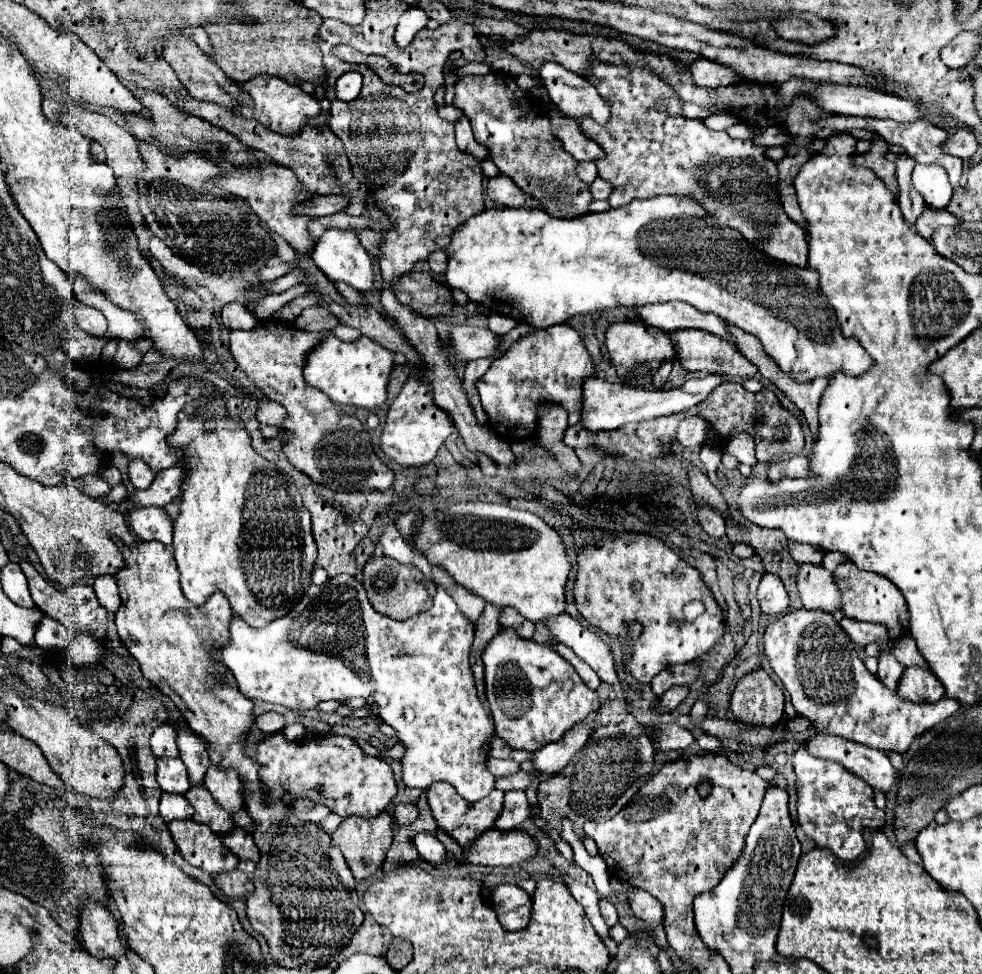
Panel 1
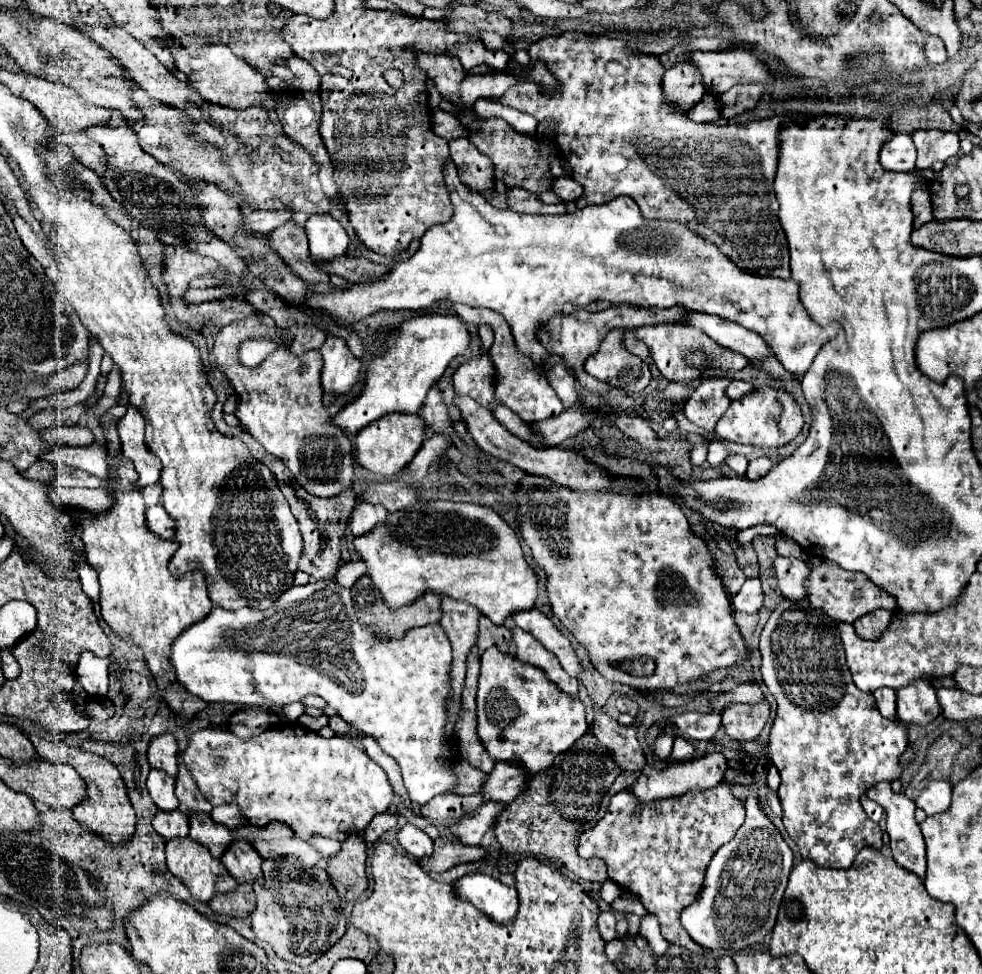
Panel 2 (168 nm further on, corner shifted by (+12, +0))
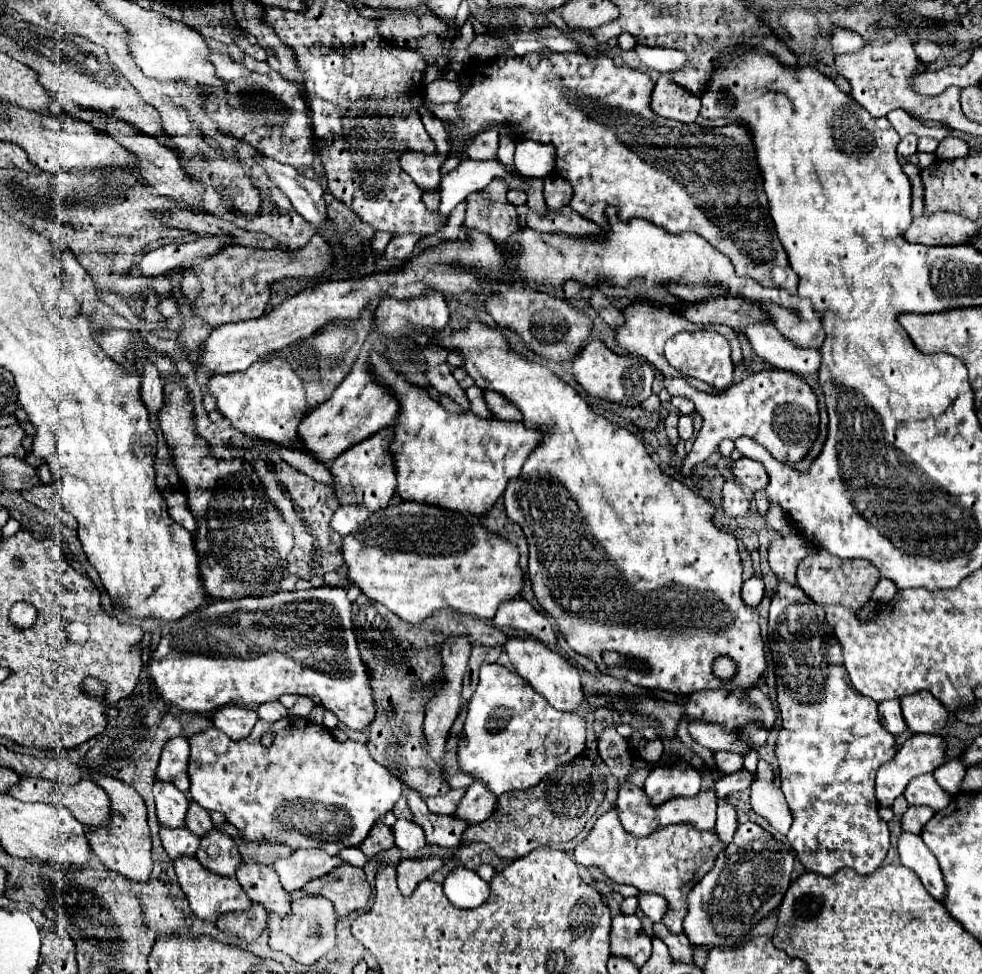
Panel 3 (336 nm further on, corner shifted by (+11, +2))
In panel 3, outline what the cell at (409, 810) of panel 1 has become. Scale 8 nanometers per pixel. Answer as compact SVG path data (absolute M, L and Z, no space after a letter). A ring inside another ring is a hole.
M378 820L378 822L372 826L372 830L370 830L370 834L366 836L366 840L360 844L360 850L370 858L370 856L374 856L374 854L378 854L378 852L382 852L382 850L386 850L386 848L390 848L390 846L394 846L392 828L386 826L382 820Z

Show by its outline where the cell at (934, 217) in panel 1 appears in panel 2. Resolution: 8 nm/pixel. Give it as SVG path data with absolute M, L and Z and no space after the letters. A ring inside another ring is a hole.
M917 188L913 192L913 196L911 196L911 208L913 208L913 214L915 214L913 228L921 228L923 224L933 220L933 208L931 208L931 198L929 198L927 190Z

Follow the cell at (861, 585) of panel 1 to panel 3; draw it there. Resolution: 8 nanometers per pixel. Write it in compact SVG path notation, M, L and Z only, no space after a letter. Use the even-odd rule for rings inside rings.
M812 550L798 566L798 586L820 606L846 606L852 612L858 612L868 600L872 590L880 580L878 570L870 562L844 562L826 550Z

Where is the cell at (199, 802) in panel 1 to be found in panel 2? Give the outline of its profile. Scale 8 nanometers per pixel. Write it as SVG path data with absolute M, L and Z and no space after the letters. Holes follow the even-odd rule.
M197 814L197 816L189 816L189 822L191 822L191 832L189 836L193 840L197 840L199 844L203 844L211 854L213 858L221 860L223 852L231 846L233 842L233 836L231 836L231 830L225 828L223 824L215 824L211 820L211 816L207 814Z

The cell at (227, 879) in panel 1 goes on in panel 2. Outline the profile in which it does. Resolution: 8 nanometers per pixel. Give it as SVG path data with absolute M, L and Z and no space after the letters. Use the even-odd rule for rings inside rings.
M239 884L235 892L217 896L209 902L209 908L215 914L223 914L227 918L247 918L255 910L255 892L251 884Z

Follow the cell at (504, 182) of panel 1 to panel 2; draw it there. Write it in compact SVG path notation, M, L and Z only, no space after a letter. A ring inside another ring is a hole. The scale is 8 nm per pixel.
M509 188L507 204L511 210L523 214L559 214L559 204L543 204L535 194L523 188Z

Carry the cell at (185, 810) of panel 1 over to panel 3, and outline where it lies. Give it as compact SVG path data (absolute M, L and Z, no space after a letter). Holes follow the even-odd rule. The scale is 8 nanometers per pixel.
M162 826L160 840L162 840L162 846L172 860L180 854L196 854L198 844L200 844L200 838L196 834L192 834L186 826L182 826L182 828Z

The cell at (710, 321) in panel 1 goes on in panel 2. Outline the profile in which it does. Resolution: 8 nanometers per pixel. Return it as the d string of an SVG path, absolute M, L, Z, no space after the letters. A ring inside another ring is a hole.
M691 312L687 316L687 324L701 328L717 344L721 344L723 348L729 348L733 352L739 352L739 354L747 356L749 360L765 360L765 358L775 356L771 352L771 348L767 348L767 342L757 332L749 332L747 328L743 328L741 324L735 324L731 320L723 320L719 316L711 316L711 314L703 314L703 312Z

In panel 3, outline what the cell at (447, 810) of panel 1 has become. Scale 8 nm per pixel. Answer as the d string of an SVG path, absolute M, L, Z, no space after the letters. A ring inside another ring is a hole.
M450 790L444 796L434 796L434 798L426 798L428 810L436 812L436 814L454 814L454 810L458 808L458 802L464 798L466 790Z

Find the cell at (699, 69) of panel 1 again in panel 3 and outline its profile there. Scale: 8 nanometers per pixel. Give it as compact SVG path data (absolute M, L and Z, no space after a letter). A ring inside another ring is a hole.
M660 76L652 94L652 110L664 118L678 122L694 122L700 110L700 98L690 94L684 86L672 82L670 76Z

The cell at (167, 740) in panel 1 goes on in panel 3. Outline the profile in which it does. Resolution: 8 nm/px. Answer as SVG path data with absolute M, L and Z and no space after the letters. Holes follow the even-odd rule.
M184 736L170 738L162 748L156 778L162 782L172 782L178 790L186 792L190 786L188 774L186 774L188 754L190 754L190 746L188 746L188 740Z

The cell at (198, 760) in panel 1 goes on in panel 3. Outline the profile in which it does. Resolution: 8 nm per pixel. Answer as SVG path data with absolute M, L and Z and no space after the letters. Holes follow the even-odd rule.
M190 798L188 804L188 814L186 814L186 826L196 834L196 836L204 836L210 828L212 828L212 820L208 810L204 810L196 800Z

